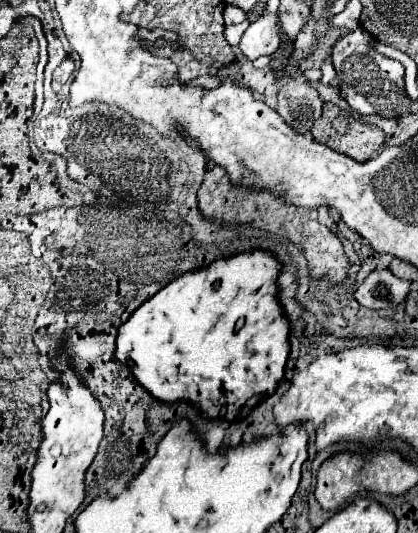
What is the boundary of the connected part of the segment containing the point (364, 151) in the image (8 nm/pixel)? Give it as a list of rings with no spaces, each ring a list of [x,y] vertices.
[[[325,103],[321,117],[311,127],[311,135],[315,141],[329,145],[337,153],[355,161],[367,161],[385,143],[383,129],[371,123],[367,125],[353,119],[349,111],[343,111],[333,103]]]

